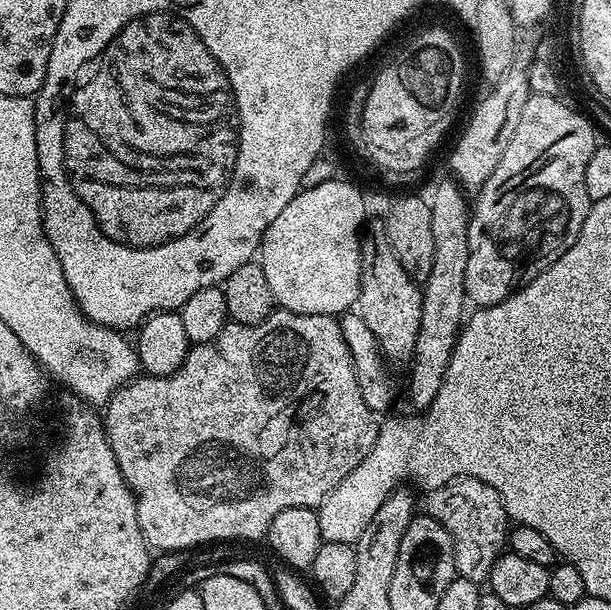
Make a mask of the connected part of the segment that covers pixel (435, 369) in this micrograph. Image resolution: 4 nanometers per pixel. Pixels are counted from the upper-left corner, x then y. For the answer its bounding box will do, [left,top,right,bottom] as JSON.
[408,177,470,413]

